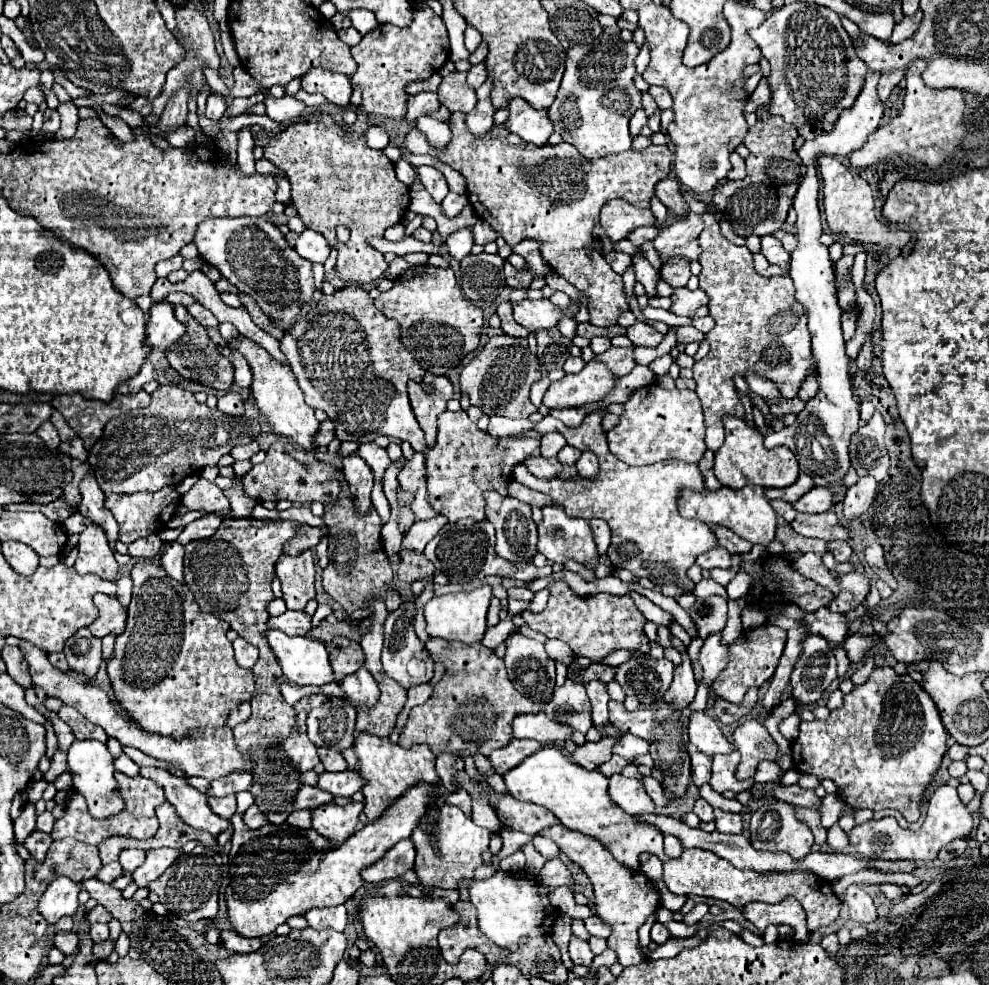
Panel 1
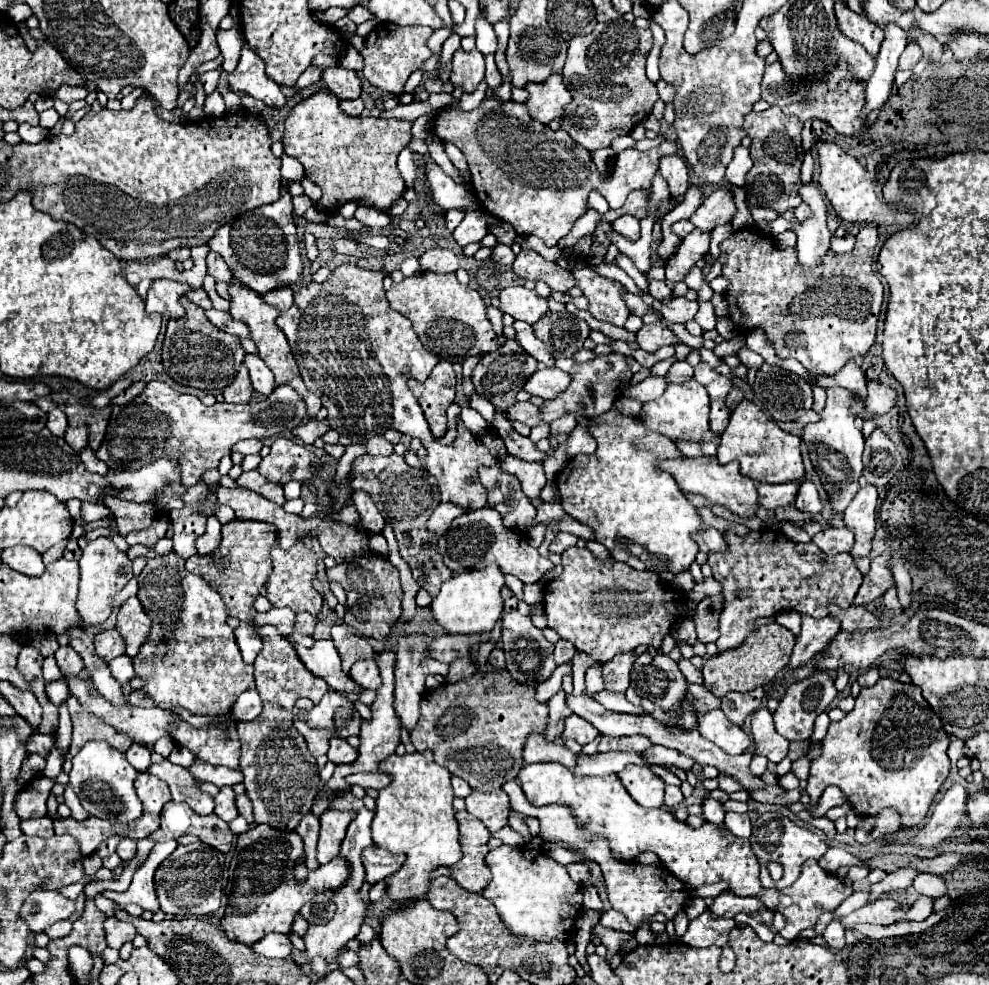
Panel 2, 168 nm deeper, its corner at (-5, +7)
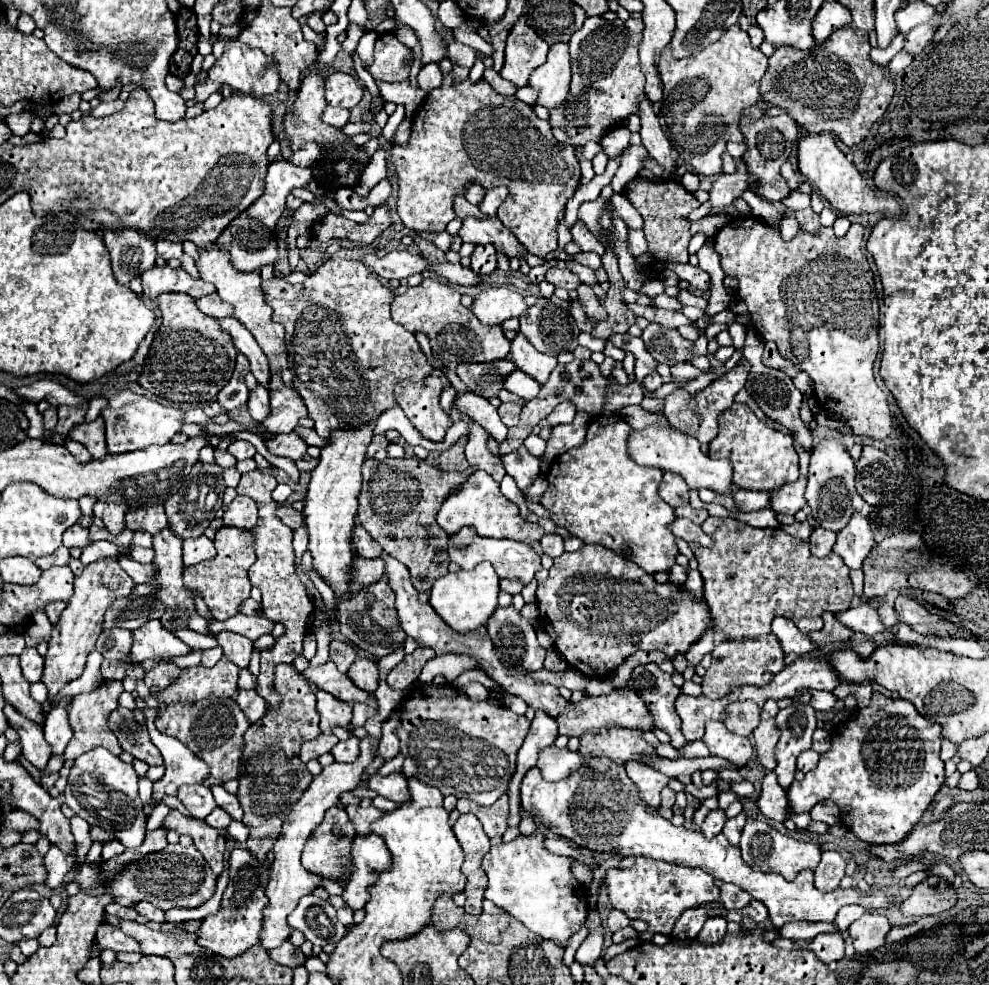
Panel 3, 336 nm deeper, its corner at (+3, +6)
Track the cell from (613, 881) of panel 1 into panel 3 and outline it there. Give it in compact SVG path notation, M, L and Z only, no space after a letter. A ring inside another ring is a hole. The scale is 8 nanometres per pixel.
M644 856L636 858L634 866L628 870L608 868L604 884L608 890L608 898L616 910L626 912L630 918L648 922L648 932L646 932L648 940L656 932L670 936L676 920L684 910L700 906L702 902L710 902L720 894L718 886L714 884L714 878L704 870L668 864Z

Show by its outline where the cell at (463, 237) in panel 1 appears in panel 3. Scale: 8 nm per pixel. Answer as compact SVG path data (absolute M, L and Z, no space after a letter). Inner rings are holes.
M442 232L442 234L428 234L428 238L430 238L430 240L432 240L440 250L444 250L444 252L450 250L452 240L454 240L454 236L448 234L448 232Z

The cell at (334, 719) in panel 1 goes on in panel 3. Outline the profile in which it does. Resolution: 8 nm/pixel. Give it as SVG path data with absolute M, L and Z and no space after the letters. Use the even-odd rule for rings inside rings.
M318 690L316 692L316 710L320 714L320 730L322 732L332 732L332 728L342 726L350 728L352 722L352 706L334 698L332 694Z

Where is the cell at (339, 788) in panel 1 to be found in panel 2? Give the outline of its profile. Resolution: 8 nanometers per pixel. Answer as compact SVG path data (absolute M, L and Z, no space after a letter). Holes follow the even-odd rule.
M374 771L374 773L356 773L346 777L348 783L352 785L360 785L360 787L370 787L370 789L384 789L390 783L390 777L386 777L386 773L382 771Z

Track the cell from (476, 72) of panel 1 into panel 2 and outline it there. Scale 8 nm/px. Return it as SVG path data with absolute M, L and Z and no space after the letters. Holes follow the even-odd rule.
M488 55L488 57L486 57L486 81L488 81L488 87L490 87L490 89L496 89L496 87L502 83L502 75L500 75L500 71L496 69L494 55Z

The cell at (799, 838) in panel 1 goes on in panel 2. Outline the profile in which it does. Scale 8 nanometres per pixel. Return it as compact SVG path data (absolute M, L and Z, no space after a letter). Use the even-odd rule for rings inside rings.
M762 813L752 829L750 835L750 843L752 843L752 851L758 857L760 863L760 881L764 887L776 887L776 889L784 889L788 885L792 885L796 881L796 877L800 875L802 863L810 857L820 859L826 851L828 845L824 843L822 837L816 837L816 833L812 833L810 829L798 827L796 823L792 823L790 819L778 815L778 813ZM768 863L780 863L784 867L784 875L780 881L774 881L768 873Z

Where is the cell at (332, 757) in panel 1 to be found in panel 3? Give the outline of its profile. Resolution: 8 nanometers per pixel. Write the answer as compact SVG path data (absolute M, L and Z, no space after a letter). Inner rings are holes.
M350 736L350 740L346 742L338 742L330 754L334 756L336 762L354 762L358 758L358 738L356 736Z

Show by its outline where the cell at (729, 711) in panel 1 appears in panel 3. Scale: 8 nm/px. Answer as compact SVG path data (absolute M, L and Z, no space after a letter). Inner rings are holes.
M754 700L730 702L728 708L724 708L724 726L738 736L750 736L760 720L758 712L760 708Z

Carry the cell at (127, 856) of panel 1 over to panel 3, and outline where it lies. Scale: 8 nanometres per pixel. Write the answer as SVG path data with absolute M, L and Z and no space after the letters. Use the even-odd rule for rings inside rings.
M114 840L114 842L106 842L104 848L102 848L102 858L104 858L104 860L116 858L116 856L120 856L124 850L126 850L126 848L124 848L122 842L118 842L118 840Z

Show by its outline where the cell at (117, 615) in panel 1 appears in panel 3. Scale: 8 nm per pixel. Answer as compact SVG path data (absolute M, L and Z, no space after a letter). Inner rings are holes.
M148 620L140 628L132 630L132 638L134 642L130 660L134 662L142 662L148 658L172 658L190 652L190 646L186 646L172 632L164 630L160 620Z

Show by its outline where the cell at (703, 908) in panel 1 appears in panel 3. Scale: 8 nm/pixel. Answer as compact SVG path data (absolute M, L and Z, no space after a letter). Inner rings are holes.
M712 918L706 922L704 930L700 930L696 940L702 944L718 944L718 942L722 942L724 934L726 934L726 920L724 918L720 918L720 920Z

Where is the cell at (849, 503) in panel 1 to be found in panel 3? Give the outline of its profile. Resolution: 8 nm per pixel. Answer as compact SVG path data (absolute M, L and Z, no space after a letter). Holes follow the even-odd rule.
M856 510L846 528L838 532L834 552L844 560L848 568L862 568L864 558L874 546L870 522Z

